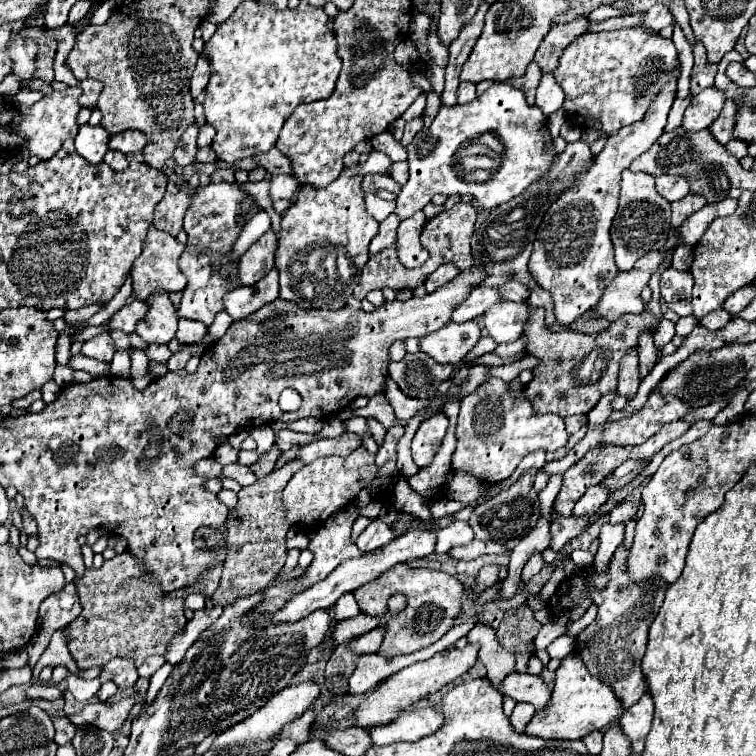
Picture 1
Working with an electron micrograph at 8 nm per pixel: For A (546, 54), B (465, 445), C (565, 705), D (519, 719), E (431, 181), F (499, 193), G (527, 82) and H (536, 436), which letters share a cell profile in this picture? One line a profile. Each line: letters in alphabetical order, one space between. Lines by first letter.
A
B H
C
D
E F
G

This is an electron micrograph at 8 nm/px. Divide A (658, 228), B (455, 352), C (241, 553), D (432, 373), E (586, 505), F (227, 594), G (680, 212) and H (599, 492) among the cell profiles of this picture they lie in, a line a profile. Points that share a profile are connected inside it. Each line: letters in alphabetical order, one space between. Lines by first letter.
A
B
C F
D
E H
G

